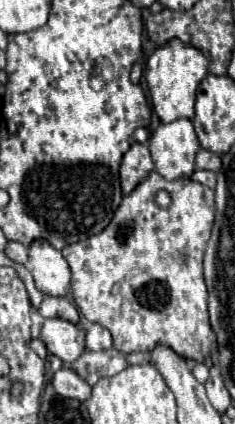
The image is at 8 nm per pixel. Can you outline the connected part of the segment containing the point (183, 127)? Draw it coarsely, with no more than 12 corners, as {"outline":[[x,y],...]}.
{"outline":[[193,122],[159,124],[149,138],[165,180],[191,176],[199,150]]}

